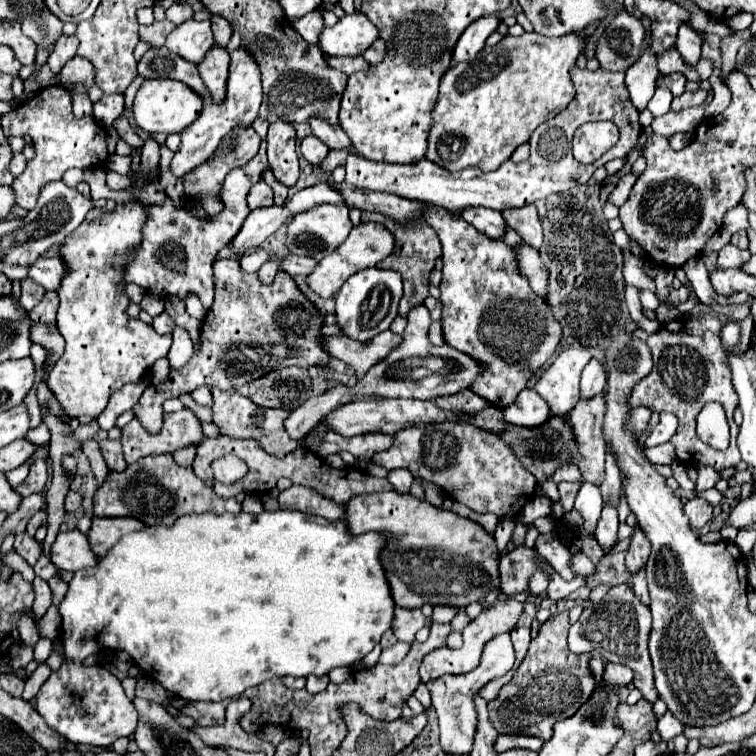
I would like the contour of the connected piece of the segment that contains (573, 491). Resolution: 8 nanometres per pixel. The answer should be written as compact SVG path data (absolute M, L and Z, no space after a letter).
M576 482L576 484L558 484L558 490L560 490L560 502L562 502L564 510L570 512L572 506L574 506L574 498L580 490L580 482Z

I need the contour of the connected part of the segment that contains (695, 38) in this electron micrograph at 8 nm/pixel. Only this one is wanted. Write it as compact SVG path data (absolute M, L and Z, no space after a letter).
M690 24L680 26L680 30L678 30L678 40L676 40L676 48L680 50L682 58L684 58L688 64L696 64L696 62L700 60L700 46L702 46L700 34L698 34Z

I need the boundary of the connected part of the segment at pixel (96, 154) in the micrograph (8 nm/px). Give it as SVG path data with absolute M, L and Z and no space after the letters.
M48 86L48 88L42 88L38 90L36 94L28 96L22 104L14 106L8 114L2 116L2 130L6 136L24 136L28 134L32 138L32 144L36 148L36 156L28 162L26 170L14 180L12 188L16 192L16 202L18 206L26 208L26 210L32 210L36 206L36 198L40 196L40 190L44 184L48 182L56 182L62 178L62 174L68 170L68 168L94 168L94 166L102 166L106 160L108 160L108 144L106 144L106 130L94 120L94 118L74 118L72 114L72 96L70 92L64 88L64 86Z

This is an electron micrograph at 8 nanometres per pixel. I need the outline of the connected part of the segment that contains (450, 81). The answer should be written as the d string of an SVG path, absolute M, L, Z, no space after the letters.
M526 32L518 38L506 36L496 46L484 48L472 62L464 62L450 68L440 82L438 102L432 110L434 124L428 136L426 160L444 166L452 172L462 170L466 166L478 166L484 172L498 170L506 160L510 160L512 152L520 144L530 140L532 130L536 130L536 126L560 114L560 110L564 110L564 106L568 106L568 102L576 96L576 90L572 88L570 70L576 66L576 60L584 54L584 50L586 36L580 36L576 32L566 34L562 38Z

